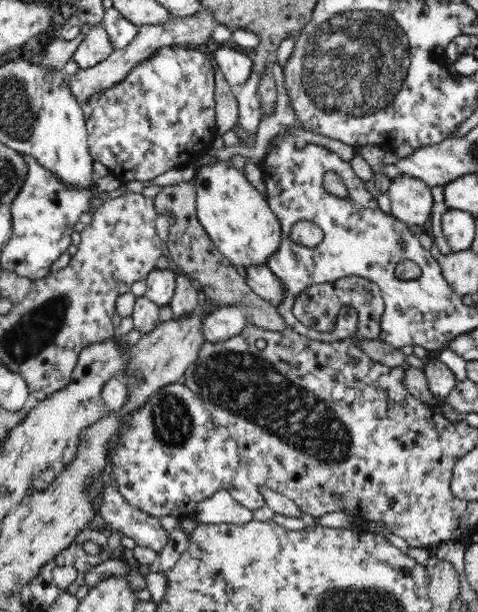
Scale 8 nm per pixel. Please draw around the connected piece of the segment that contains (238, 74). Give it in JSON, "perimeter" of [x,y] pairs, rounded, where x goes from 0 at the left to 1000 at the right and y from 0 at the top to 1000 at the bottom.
{"perimeter":[[[475,75],[454,78],[448,83],[448,96],[481,139],[506,139],[531,108],[525,93],[510,83]]]}

